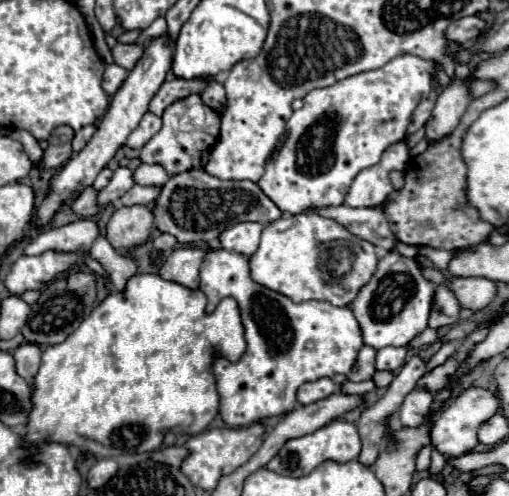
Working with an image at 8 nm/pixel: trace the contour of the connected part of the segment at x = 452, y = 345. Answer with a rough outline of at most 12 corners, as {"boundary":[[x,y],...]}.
{"boundary":[[446,342],[428,360],[426,372],[442,366],[458,348],[458,342]]}

